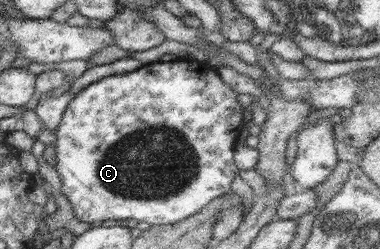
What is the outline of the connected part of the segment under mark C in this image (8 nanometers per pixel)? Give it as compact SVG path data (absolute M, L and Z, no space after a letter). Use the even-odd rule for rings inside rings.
M177 59L169 62L153 62L142 65L131 73L121 75L109 75L103 77L91 85L87 85L75 94L69 101L65 115L57 128L56 154L57 162L55 170L61 179L61 193L67 197L73 206L73 212L78 221L92 224L107 220L129 220L146 222L151 226L173 224L177 221L188 219L191 215L201 212L215 198L231 192L231 182L237 177L240 169L234 162L234 151L238 143L238 136L245 126L243 113L245 109L237 101L235 92L219 76L219 72L211 65L194 59Z

